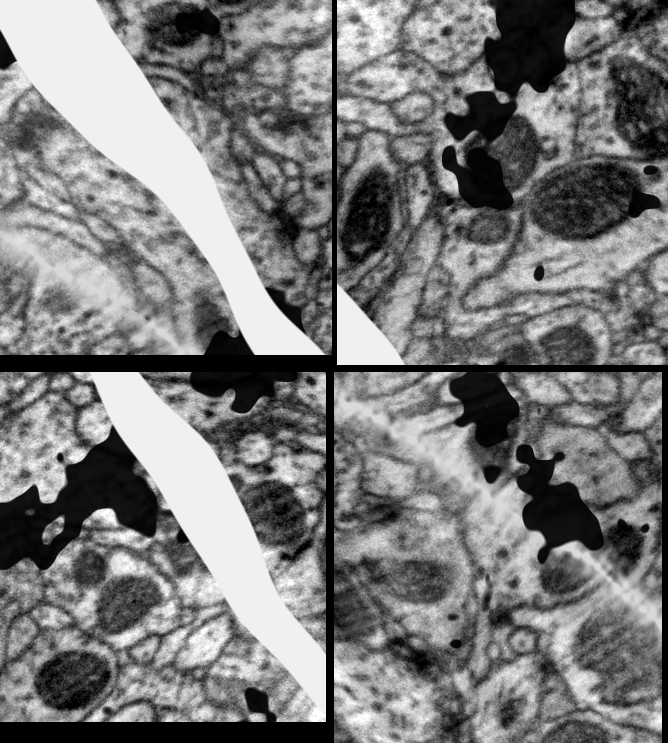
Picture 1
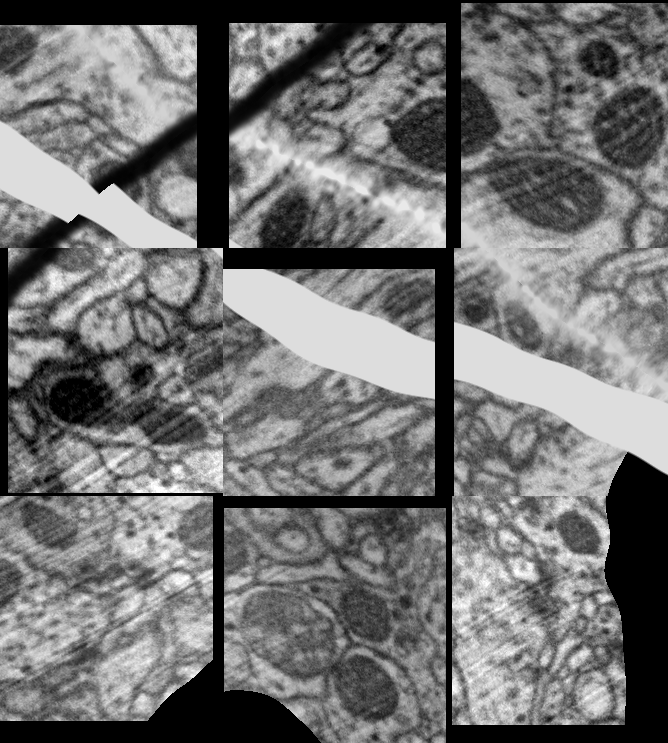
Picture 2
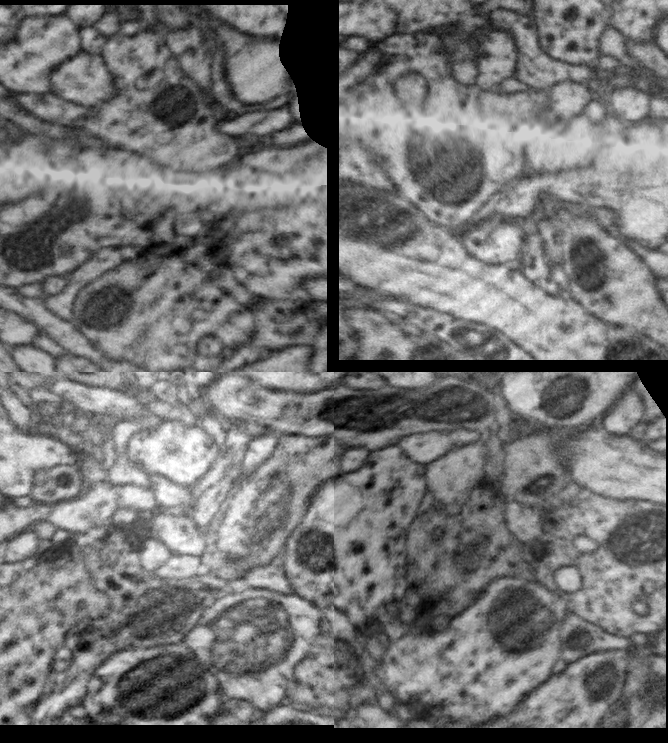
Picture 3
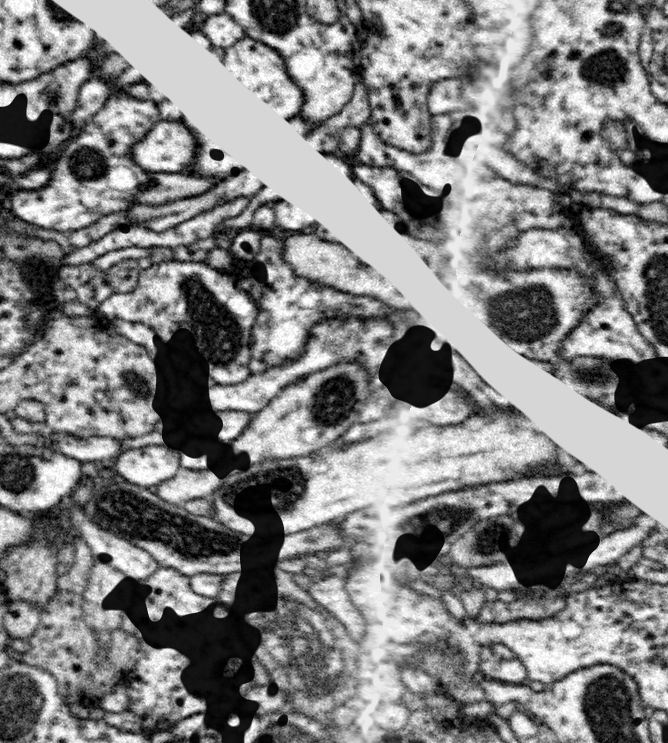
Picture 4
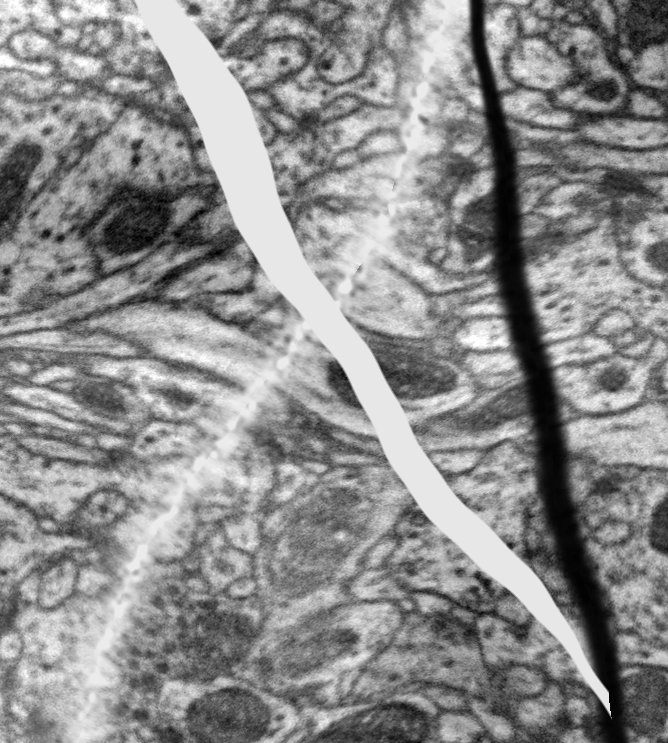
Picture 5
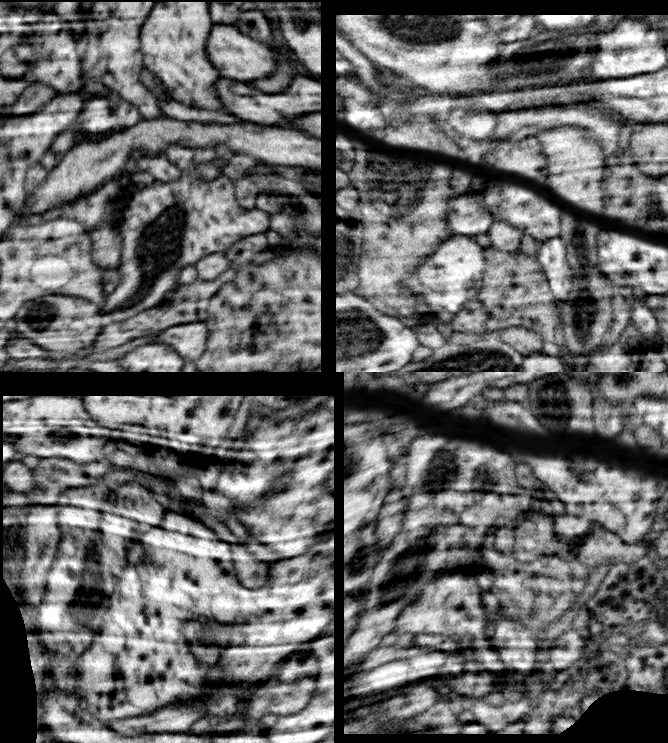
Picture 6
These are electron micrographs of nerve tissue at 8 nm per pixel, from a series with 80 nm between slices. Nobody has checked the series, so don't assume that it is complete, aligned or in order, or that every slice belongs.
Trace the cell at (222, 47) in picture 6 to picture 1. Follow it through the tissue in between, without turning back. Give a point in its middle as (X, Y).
(203, 407)

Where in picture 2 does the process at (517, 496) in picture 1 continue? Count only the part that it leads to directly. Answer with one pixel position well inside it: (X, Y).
(122, 461)

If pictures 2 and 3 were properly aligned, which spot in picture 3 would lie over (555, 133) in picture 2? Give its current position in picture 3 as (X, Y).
(348, 154)

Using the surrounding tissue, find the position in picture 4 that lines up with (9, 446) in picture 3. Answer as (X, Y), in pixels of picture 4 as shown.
(559, 638)

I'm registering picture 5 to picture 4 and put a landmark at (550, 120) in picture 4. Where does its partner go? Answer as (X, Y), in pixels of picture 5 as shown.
(208, 1)

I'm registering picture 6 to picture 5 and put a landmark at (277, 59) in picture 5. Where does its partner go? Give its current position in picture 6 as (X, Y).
(269, 490)

